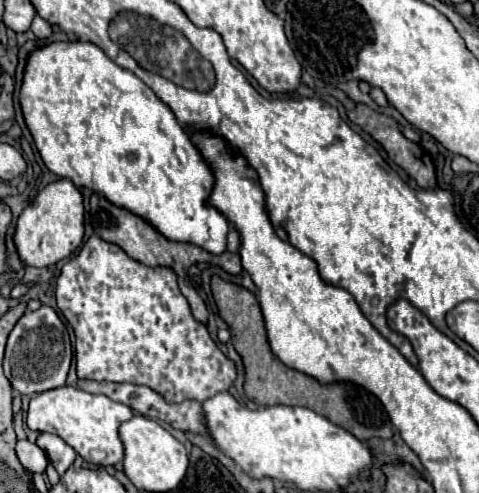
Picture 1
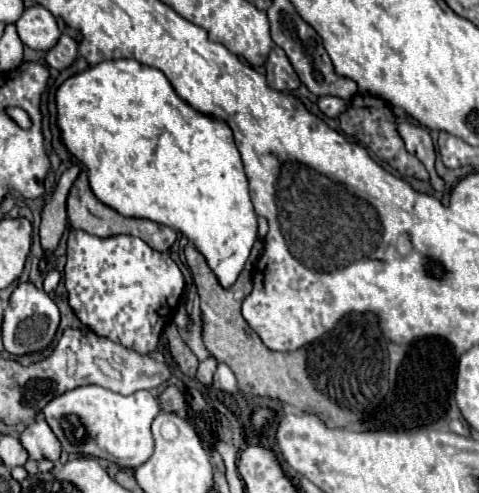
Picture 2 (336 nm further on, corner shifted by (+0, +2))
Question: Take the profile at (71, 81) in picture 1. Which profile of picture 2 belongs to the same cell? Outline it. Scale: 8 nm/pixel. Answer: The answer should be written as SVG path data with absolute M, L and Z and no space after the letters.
M131 58L105 60L69 78L57 90L57 110L63 142L87 166L93 194L119 214L149 218L187 236L203 254L219 284L231 288L257 240L257 216L249 198L241 156L227 122L197 112L177 96L161 70Z

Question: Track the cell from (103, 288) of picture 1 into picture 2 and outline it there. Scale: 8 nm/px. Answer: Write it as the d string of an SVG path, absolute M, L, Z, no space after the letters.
M71 230L67 238L65 286L77 318L95 334L121 342L139 354L157 350L165 324L171 322L185 280L167 252L157 252L141 238L117 234L99 238L83 230Z

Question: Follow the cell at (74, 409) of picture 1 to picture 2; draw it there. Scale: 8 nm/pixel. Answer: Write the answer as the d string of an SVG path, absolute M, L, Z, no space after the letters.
M95 384L79 386L77 390L61 394L53 398L43 410L47 424L59 438L65 452L105 458L121 468L137 468L149 460L153 454L151 422L157 414L159 404L149 390L123 396Z

